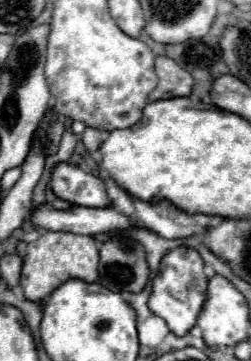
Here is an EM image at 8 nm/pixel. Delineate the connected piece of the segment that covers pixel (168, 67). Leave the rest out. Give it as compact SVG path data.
M164 55L156 57L156 75L158 75L158 87L150 93L148 101L190 95L194 85L192 75L170 57L164 57Z

